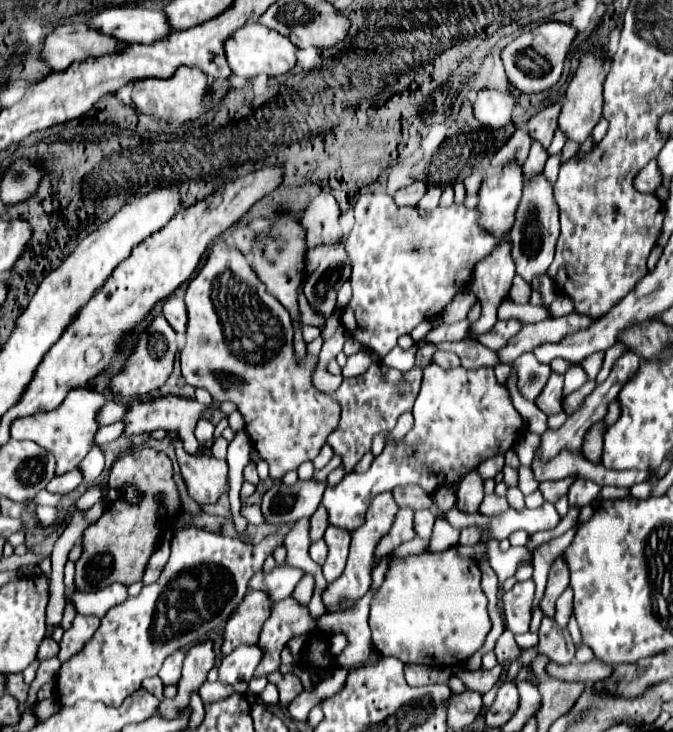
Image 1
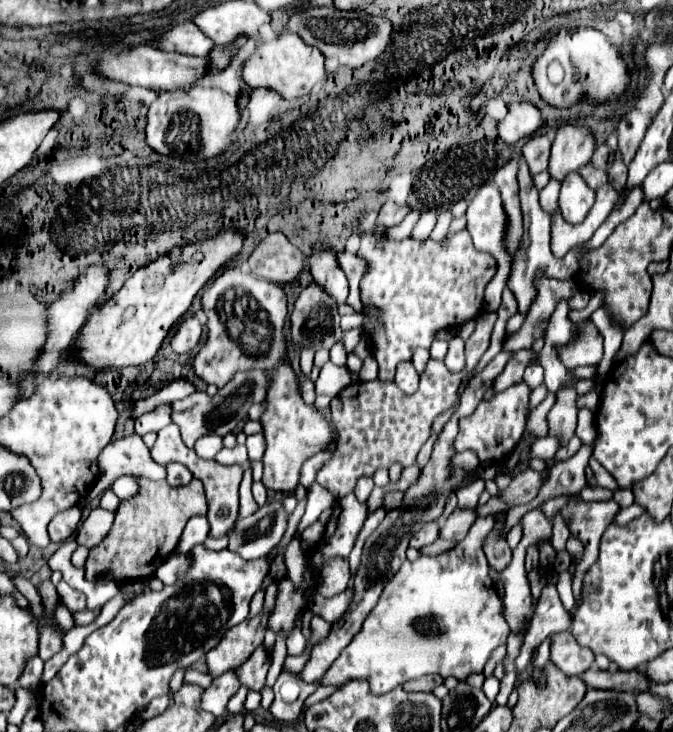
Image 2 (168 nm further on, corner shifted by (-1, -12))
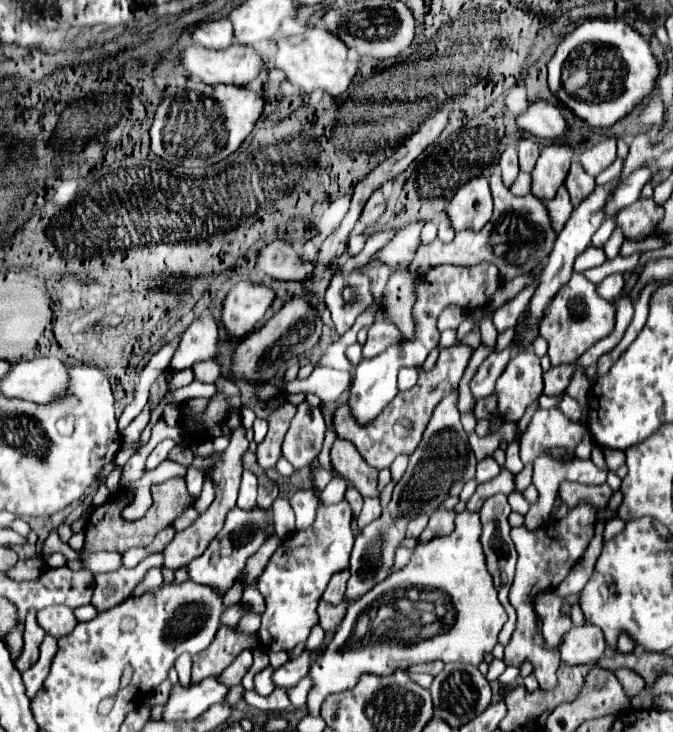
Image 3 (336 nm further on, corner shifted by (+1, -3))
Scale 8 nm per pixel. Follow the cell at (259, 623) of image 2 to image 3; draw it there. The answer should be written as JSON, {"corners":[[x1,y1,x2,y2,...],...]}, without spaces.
{"corners":[[219,627,211,647,193,657,191,683,201,683,201,679,207,677,219,677,243,649,253,649,253,645,253,635,243,635,235,627]]}

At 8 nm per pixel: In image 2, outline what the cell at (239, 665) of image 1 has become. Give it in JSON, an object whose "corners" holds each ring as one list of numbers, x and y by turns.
{"corners":[[235,670,225,672,223,676,213,678,213,684,203,692,201,708,211,712,213,716,225,716,227,700,239,690,239,678,235,676]]}

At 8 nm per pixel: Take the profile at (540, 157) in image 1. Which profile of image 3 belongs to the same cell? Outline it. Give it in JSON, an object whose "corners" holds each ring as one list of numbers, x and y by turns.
{"corners":[[507,147,503,153,501,153,501,159,499,159,499,167,501,167,501,177,503,177,503,183,509,187,517,173,519,173,519,163,517,163,517,147]]}

